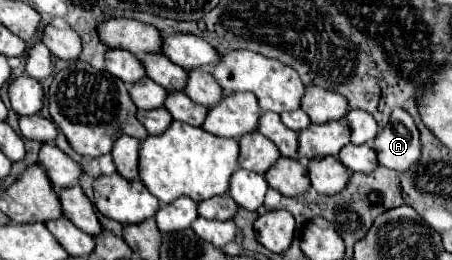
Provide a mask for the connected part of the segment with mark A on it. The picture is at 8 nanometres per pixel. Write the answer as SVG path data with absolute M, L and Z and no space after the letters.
M401 108L393 110L389 124L377 134L373 148L381 166L407 172L409 166L415 166L421 158L419 130L413 118Z

